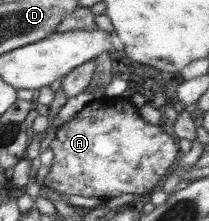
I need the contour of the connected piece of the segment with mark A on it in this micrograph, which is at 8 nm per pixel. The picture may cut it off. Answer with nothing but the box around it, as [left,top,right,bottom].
[43,98,181,201]

